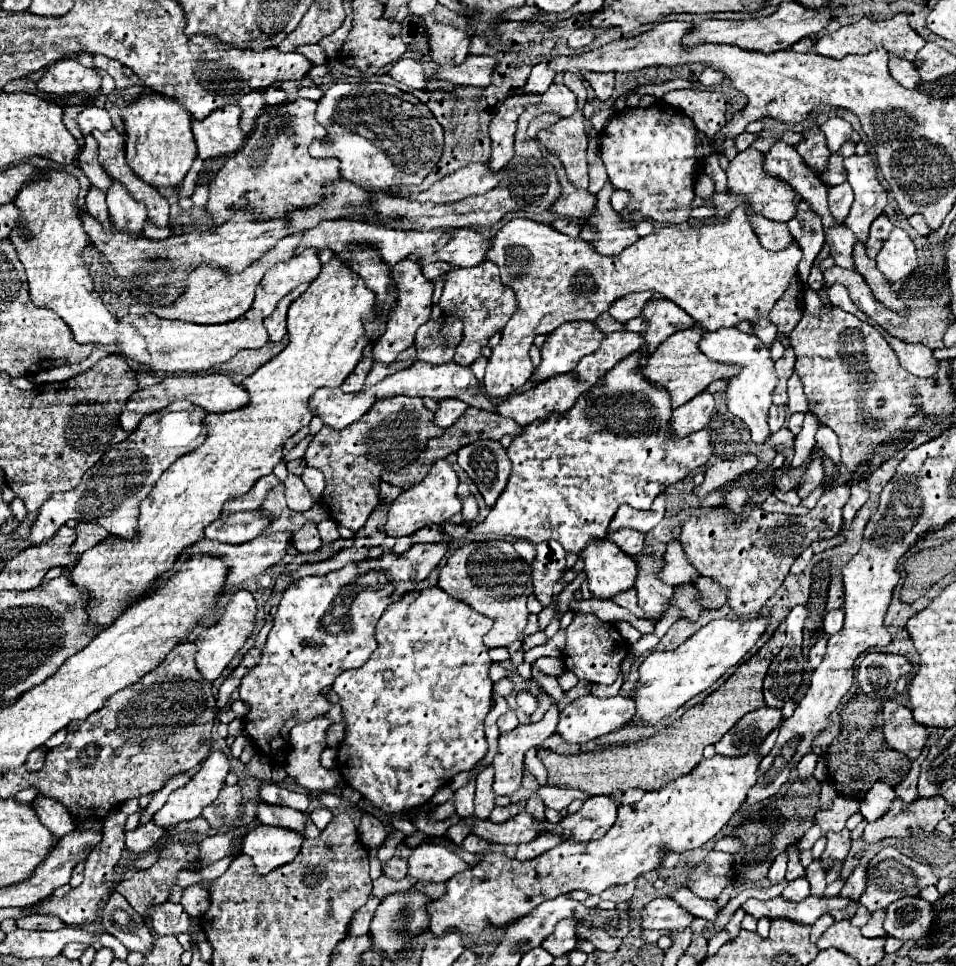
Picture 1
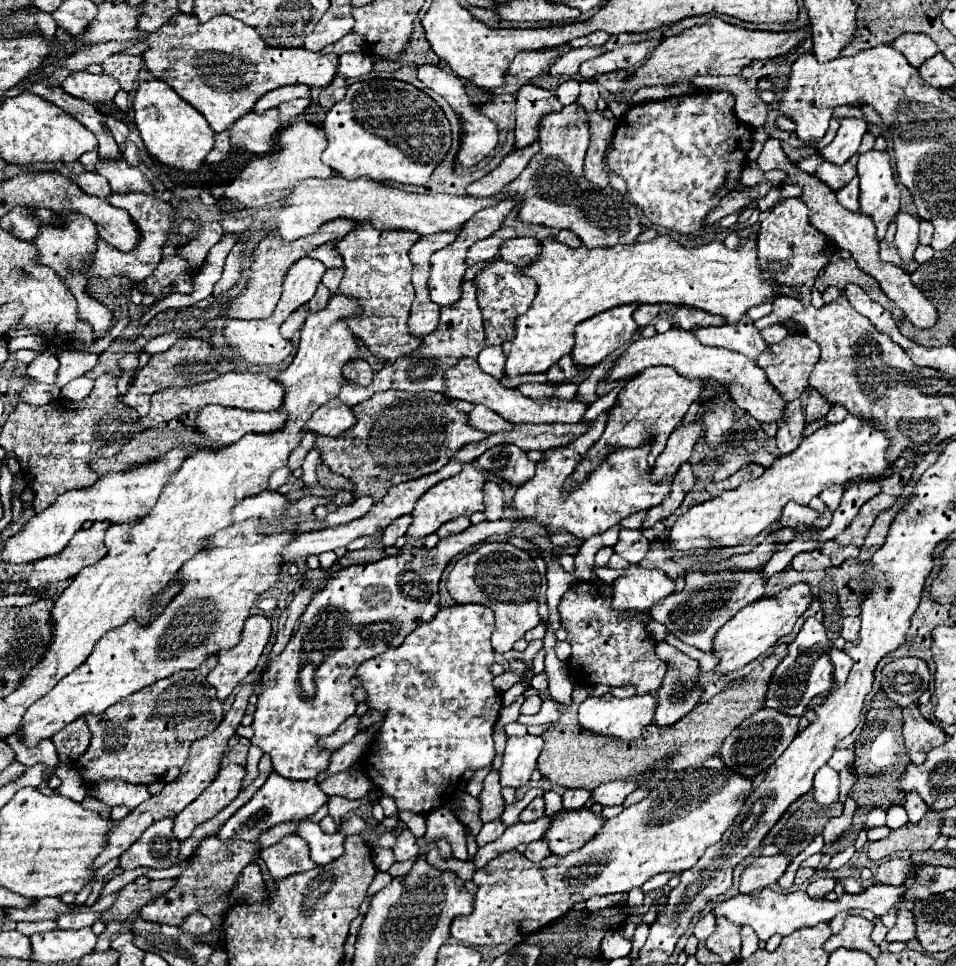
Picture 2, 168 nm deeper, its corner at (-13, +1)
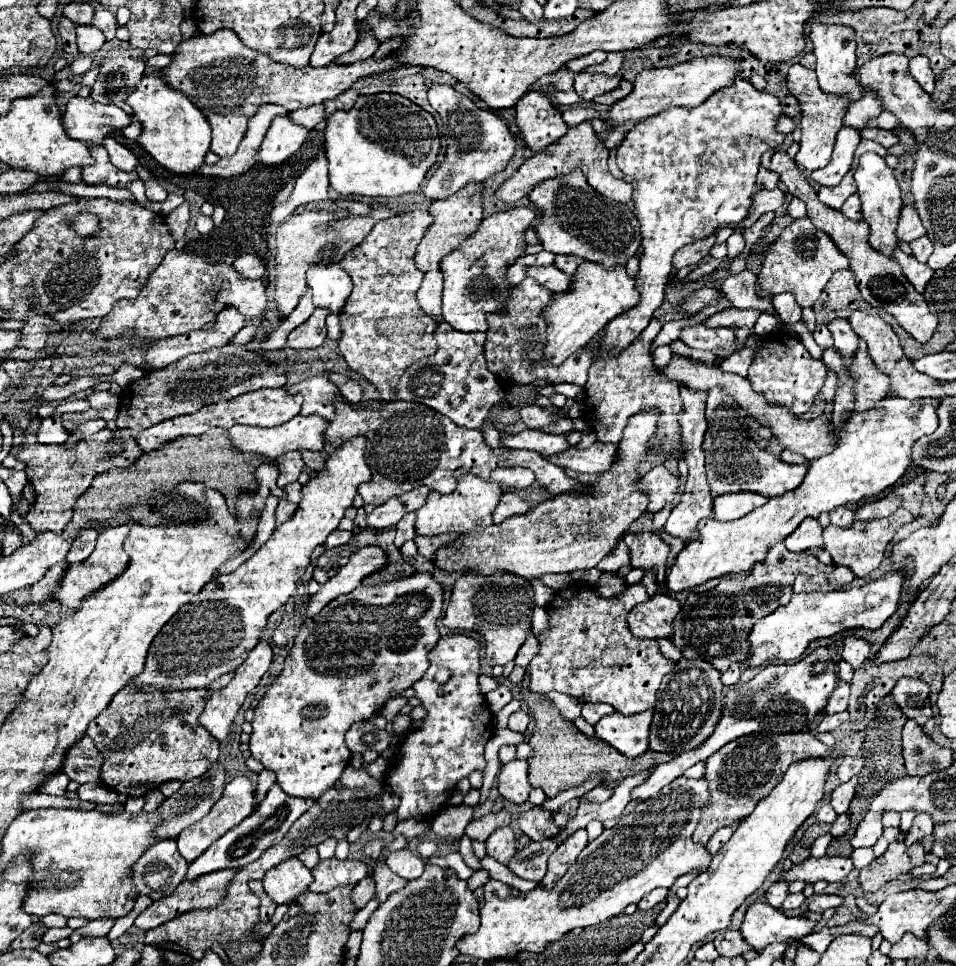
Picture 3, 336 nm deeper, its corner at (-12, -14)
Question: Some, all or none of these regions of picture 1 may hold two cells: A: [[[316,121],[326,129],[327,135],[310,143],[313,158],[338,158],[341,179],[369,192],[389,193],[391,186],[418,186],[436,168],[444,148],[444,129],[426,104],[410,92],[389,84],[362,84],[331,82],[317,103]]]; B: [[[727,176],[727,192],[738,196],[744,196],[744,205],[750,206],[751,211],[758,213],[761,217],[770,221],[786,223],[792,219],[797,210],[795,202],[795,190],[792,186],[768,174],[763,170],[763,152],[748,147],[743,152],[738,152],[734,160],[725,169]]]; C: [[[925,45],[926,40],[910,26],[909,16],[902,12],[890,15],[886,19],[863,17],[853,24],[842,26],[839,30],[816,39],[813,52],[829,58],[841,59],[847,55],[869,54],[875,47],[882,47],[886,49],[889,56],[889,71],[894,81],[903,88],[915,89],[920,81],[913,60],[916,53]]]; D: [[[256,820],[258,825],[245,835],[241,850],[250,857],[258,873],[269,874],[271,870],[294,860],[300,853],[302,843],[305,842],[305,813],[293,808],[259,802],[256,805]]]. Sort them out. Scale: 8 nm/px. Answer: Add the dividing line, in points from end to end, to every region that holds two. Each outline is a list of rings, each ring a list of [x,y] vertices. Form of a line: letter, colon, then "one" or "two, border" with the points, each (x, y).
A: one
B: one
C: two, border (887, 51), (892, 51), (912, 61)
D: two, border (258, 824), (285, 827), (302, 833)

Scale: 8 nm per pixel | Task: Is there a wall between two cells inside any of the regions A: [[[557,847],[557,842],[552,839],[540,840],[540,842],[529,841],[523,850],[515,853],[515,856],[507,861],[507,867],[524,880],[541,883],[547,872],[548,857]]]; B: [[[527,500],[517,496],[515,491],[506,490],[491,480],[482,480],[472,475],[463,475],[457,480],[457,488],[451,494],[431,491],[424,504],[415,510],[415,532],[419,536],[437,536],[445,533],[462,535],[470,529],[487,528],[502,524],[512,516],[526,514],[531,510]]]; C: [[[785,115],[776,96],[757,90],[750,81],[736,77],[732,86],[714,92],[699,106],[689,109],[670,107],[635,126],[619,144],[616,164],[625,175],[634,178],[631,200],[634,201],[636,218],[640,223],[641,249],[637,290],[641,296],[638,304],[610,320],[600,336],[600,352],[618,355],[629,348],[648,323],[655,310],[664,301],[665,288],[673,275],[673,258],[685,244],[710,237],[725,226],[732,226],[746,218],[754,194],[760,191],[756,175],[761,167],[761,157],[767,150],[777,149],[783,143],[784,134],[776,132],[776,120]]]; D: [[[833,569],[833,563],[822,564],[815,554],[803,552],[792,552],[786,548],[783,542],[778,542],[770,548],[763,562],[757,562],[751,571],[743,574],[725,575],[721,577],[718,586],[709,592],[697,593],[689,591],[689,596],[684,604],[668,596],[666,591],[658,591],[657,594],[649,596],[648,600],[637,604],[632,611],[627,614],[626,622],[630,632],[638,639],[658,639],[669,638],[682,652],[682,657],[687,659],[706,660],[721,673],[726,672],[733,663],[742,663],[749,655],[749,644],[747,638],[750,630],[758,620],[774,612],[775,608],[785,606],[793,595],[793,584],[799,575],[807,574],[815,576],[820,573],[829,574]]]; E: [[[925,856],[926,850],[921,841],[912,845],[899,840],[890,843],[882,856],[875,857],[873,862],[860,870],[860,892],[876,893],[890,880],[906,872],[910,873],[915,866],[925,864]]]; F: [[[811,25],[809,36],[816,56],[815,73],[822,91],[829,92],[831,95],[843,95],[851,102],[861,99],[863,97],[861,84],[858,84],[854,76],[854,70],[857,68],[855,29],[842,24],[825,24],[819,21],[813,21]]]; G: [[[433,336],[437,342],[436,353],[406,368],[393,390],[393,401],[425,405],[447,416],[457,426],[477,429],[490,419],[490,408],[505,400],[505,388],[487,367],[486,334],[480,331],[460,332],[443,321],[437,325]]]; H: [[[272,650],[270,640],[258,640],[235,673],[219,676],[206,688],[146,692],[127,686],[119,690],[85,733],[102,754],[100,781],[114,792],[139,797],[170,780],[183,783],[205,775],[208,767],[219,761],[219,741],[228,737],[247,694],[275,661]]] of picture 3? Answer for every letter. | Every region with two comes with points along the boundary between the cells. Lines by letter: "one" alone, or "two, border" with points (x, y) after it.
A: one
B: two, border (505, 489), (500, 494), (493, 509), (493, 524)
C: one
D: two, border (681, 605), (672, 621), (672, 633), (669, 637)
E: one
F: one
G: one
H: two, border (234, 673), (224, 687), (216, 689), (207, 698), (198, 718), (199, 723), (218, 741)

